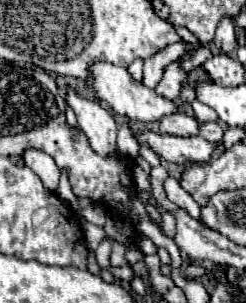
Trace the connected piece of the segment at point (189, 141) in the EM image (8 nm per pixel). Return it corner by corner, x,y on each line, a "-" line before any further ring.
138,132
138,142
148,144
156,154
166,158
168,162
192,166
192,164
206,164
214,152
222,146
216,142
206,142
202,136
180,138
168,134
154,134
154,132

